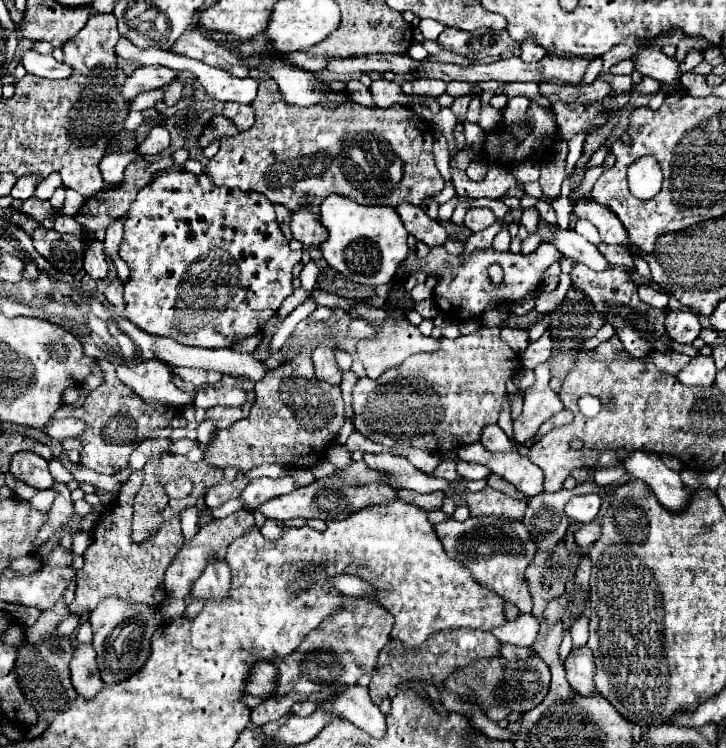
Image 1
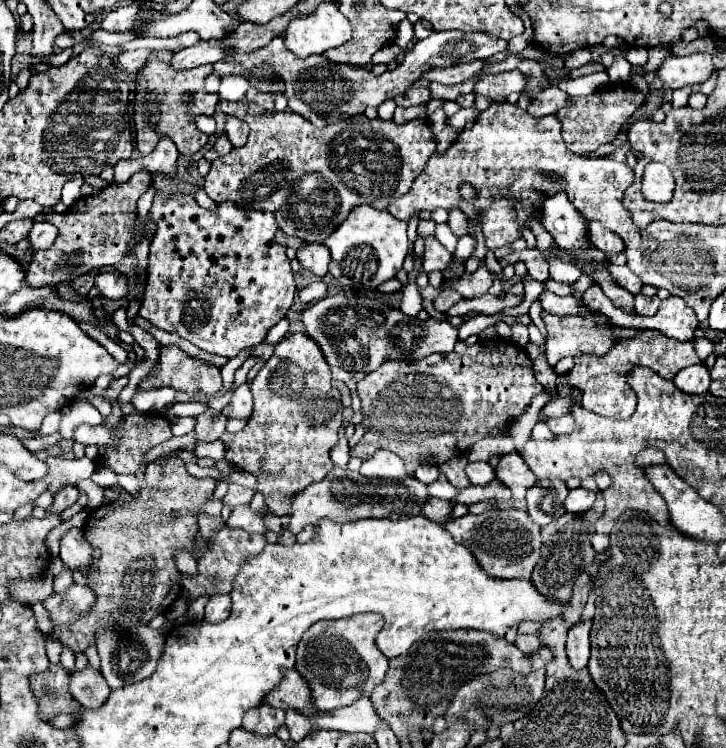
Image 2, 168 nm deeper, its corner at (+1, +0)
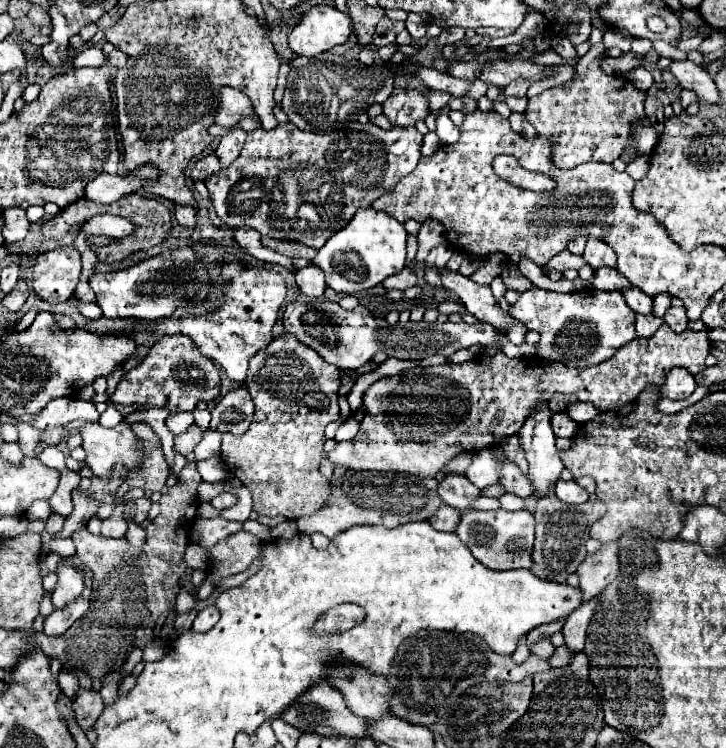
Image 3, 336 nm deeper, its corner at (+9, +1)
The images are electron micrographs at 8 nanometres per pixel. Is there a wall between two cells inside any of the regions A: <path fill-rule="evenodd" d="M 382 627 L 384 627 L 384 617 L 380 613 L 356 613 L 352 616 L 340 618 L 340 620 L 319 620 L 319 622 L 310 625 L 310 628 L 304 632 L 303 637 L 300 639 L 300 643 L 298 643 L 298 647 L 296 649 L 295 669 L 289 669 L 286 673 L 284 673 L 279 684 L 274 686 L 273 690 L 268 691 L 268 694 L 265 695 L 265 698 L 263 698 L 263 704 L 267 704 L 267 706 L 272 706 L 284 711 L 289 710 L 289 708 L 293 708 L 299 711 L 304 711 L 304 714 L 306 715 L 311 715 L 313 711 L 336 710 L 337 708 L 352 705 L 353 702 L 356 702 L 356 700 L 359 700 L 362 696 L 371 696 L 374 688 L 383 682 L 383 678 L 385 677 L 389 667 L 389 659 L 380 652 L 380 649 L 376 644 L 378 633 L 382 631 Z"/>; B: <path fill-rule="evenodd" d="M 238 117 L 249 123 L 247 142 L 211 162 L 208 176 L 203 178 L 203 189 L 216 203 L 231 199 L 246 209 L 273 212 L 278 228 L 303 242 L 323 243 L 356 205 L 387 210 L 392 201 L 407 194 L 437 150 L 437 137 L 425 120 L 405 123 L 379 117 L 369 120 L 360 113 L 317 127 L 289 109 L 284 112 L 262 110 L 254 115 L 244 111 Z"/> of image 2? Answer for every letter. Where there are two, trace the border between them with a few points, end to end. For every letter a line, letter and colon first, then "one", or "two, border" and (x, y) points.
A: two, border (295, 668), (307, 685), (308, 700), (315, 710)
B: one

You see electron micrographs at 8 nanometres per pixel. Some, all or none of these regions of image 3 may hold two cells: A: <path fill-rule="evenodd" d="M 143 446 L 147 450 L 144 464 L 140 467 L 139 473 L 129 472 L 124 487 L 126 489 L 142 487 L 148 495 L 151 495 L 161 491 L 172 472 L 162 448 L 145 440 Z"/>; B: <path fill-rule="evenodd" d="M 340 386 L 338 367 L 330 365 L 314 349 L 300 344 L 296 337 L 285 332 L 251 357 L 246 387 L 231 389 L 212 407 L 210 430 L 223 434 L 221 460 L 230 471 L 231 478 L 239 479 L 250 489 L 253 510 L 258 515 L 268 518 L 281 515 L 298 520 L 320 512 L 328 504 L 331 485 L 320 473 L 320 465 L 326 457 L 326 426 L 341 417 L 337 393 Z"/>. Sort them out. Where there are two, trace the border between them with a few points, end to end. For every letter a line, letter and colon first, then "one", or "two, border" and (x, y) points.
A: one
B: two, border (246, 387), (254, 406), (251, 423), (242, 434), (223, 434)

